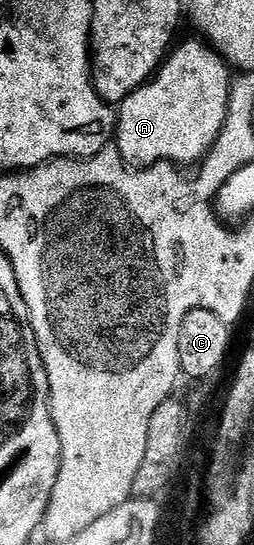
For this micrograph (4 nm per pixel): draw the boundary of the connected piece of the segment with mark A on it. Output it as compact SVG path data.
M178 41L153 77L119 103L115 147L130 167L142 168L157 162L197 164L215 144L229 111L231 70L212 46L196 41Z

